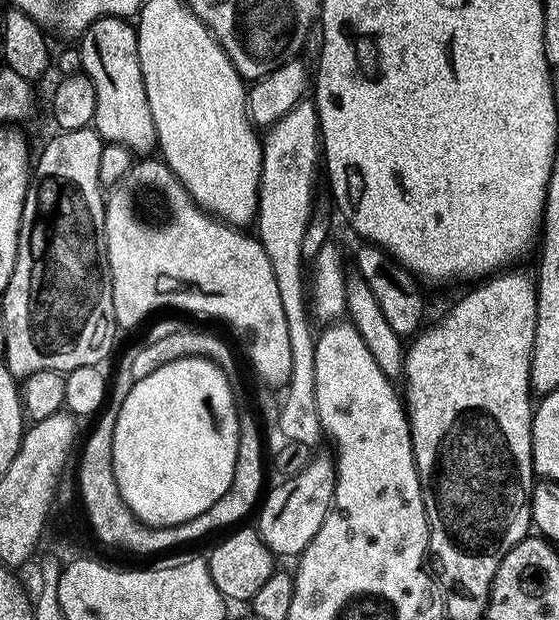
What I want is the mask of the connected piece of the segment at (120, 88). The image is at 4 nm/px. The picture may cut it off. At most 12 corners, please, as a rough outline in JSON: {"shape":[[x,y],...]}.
{"shape":[[102,16],[82,32],[95,131],[135,154],[157,141],[136,25]]}

